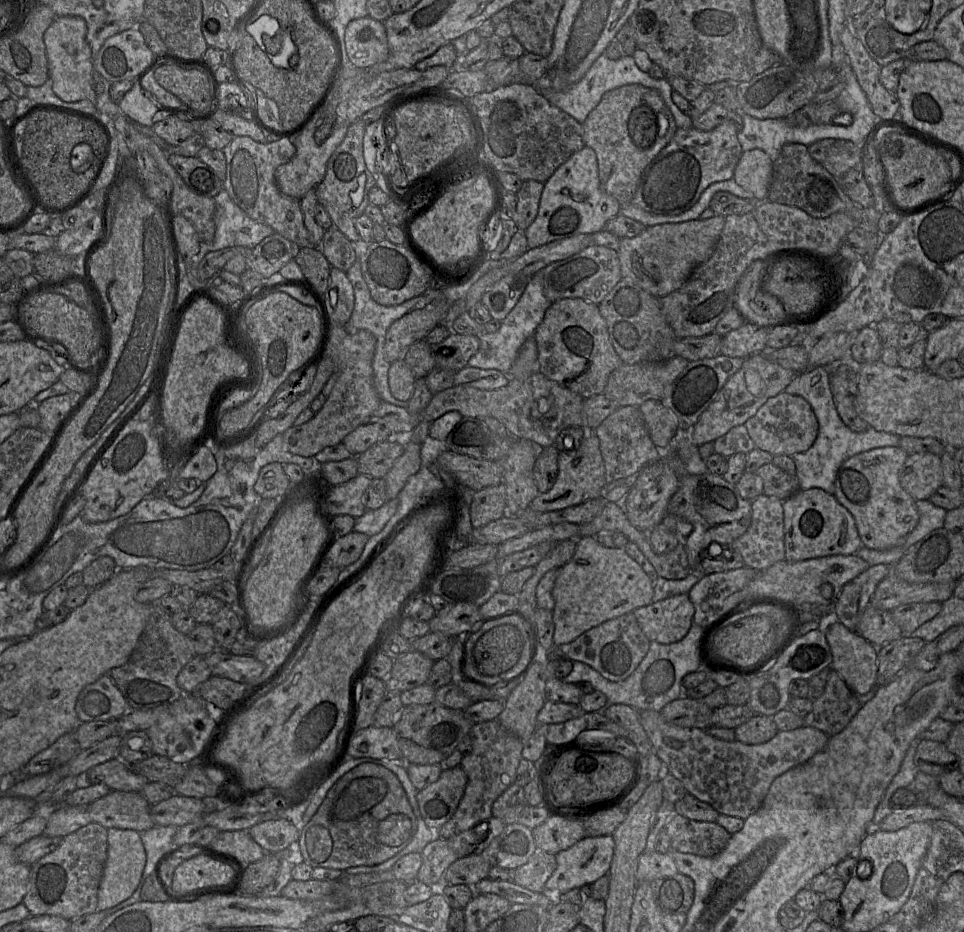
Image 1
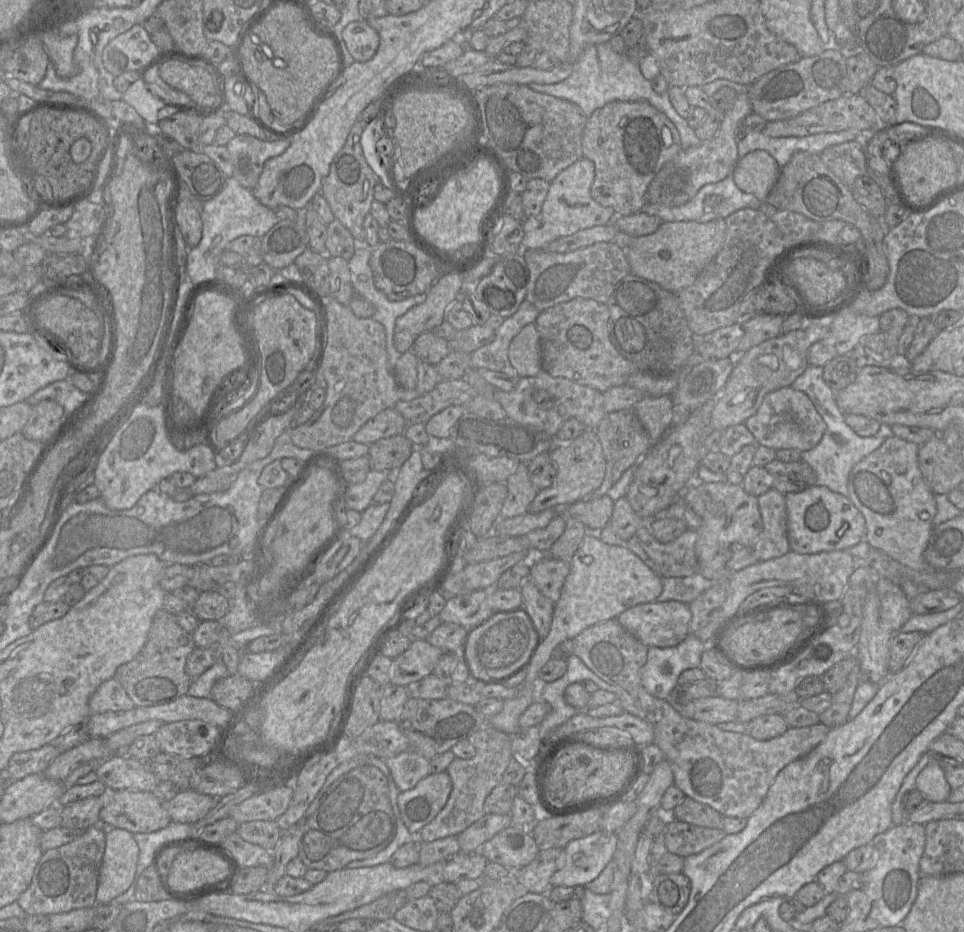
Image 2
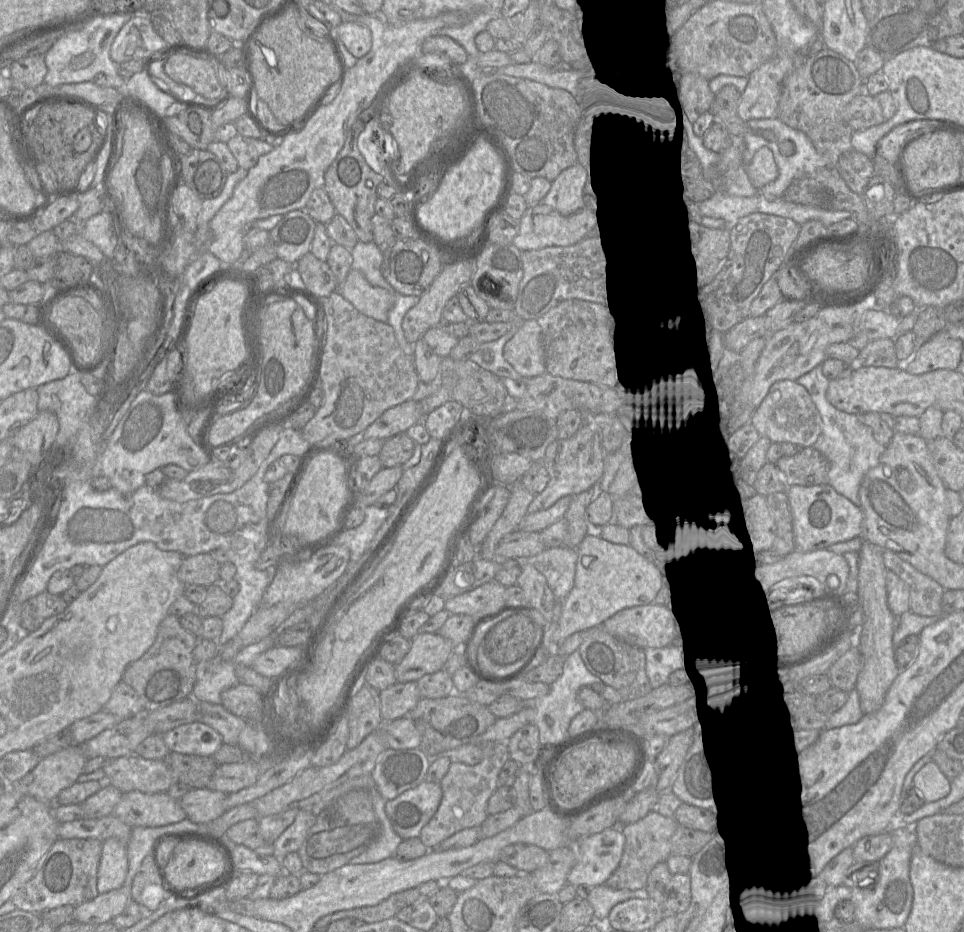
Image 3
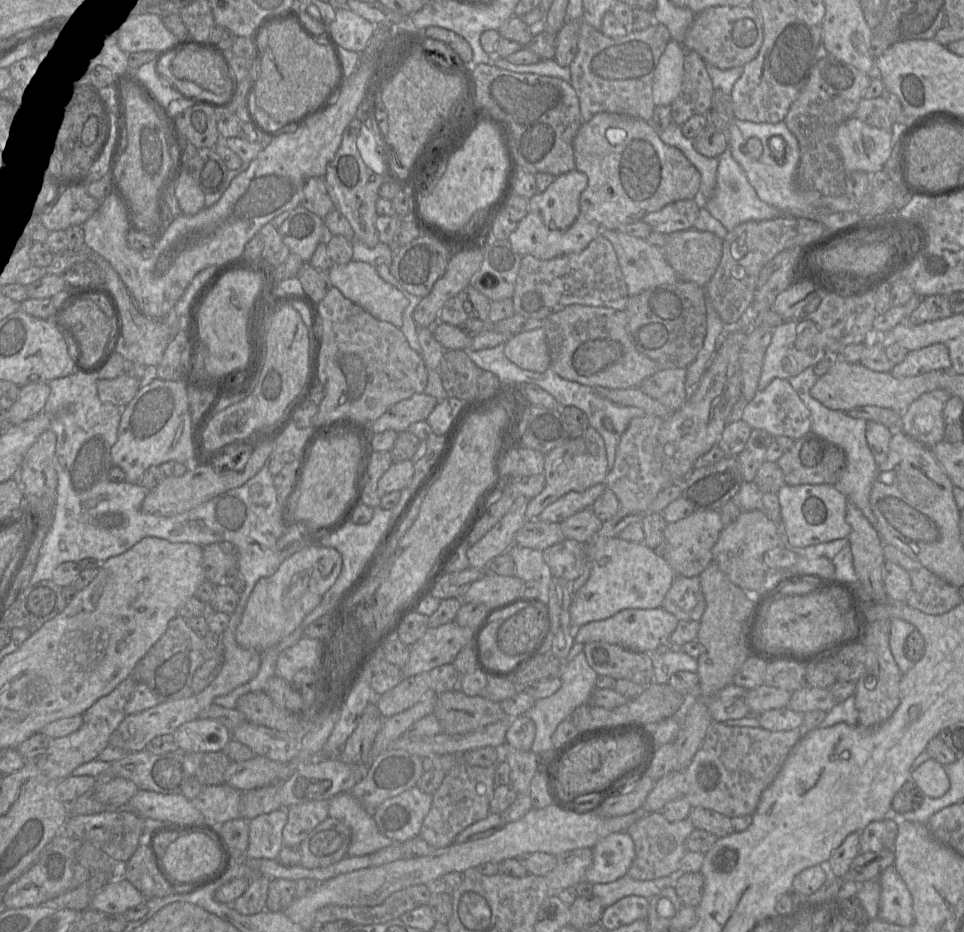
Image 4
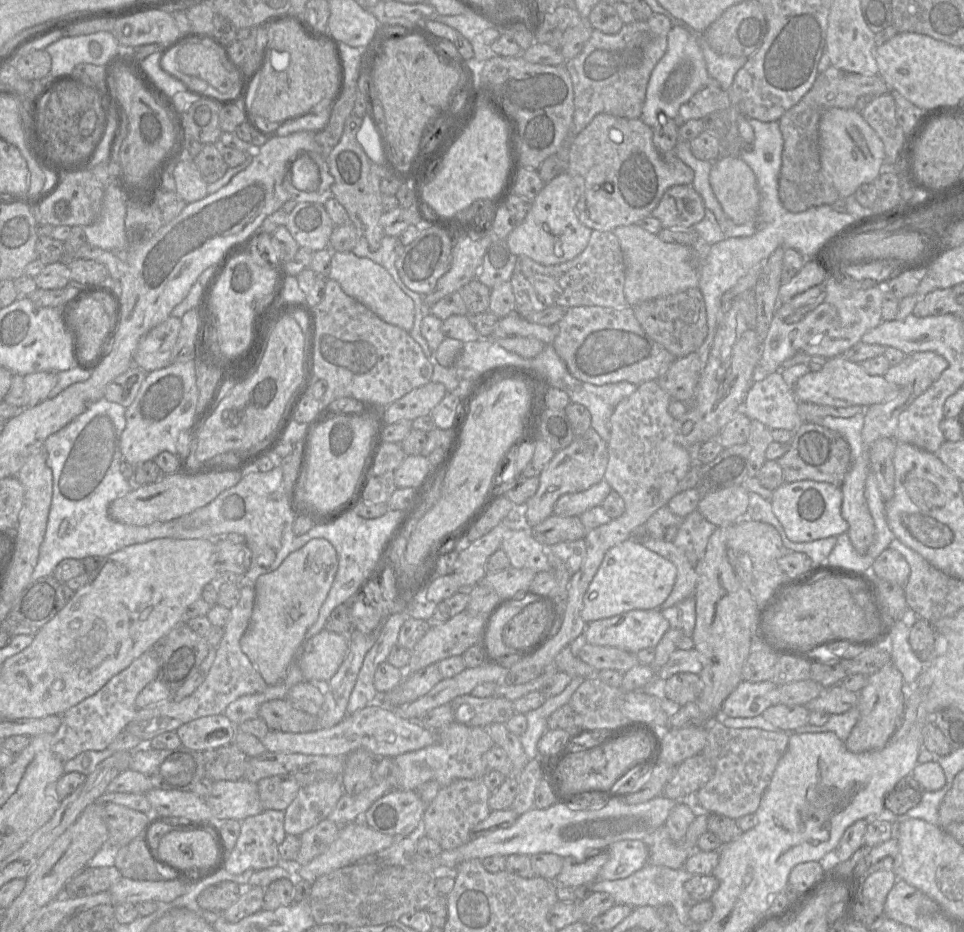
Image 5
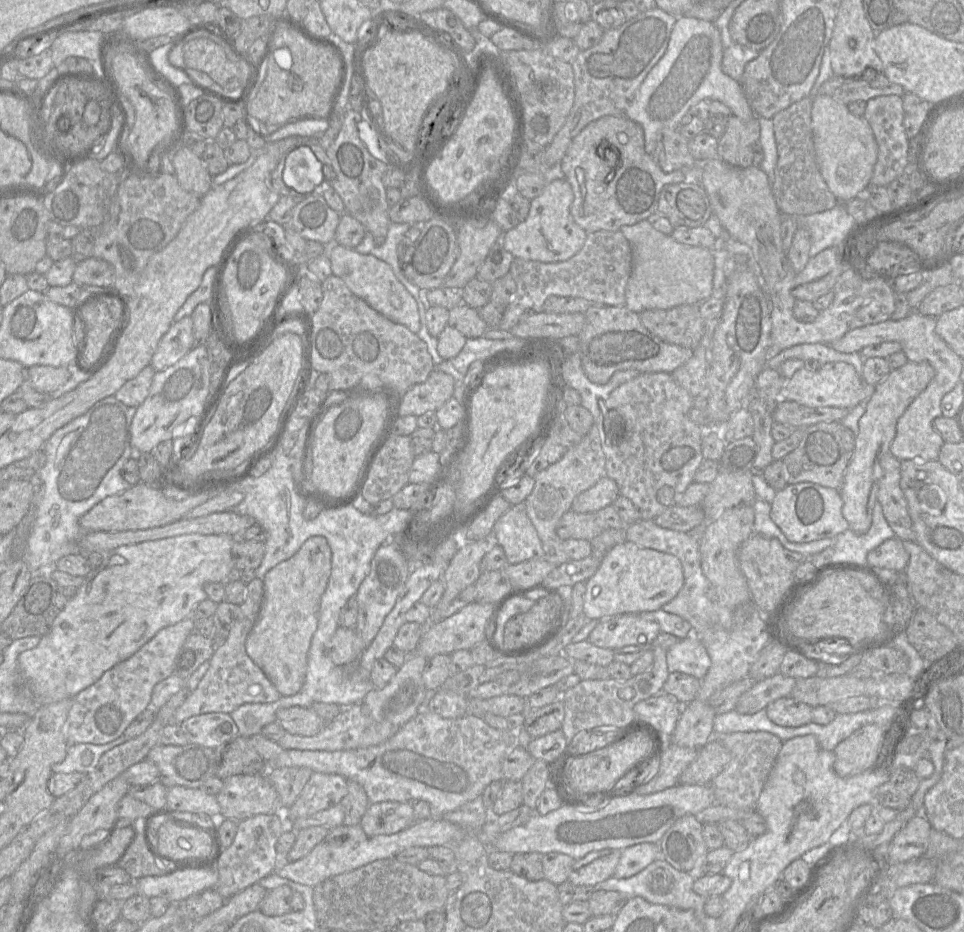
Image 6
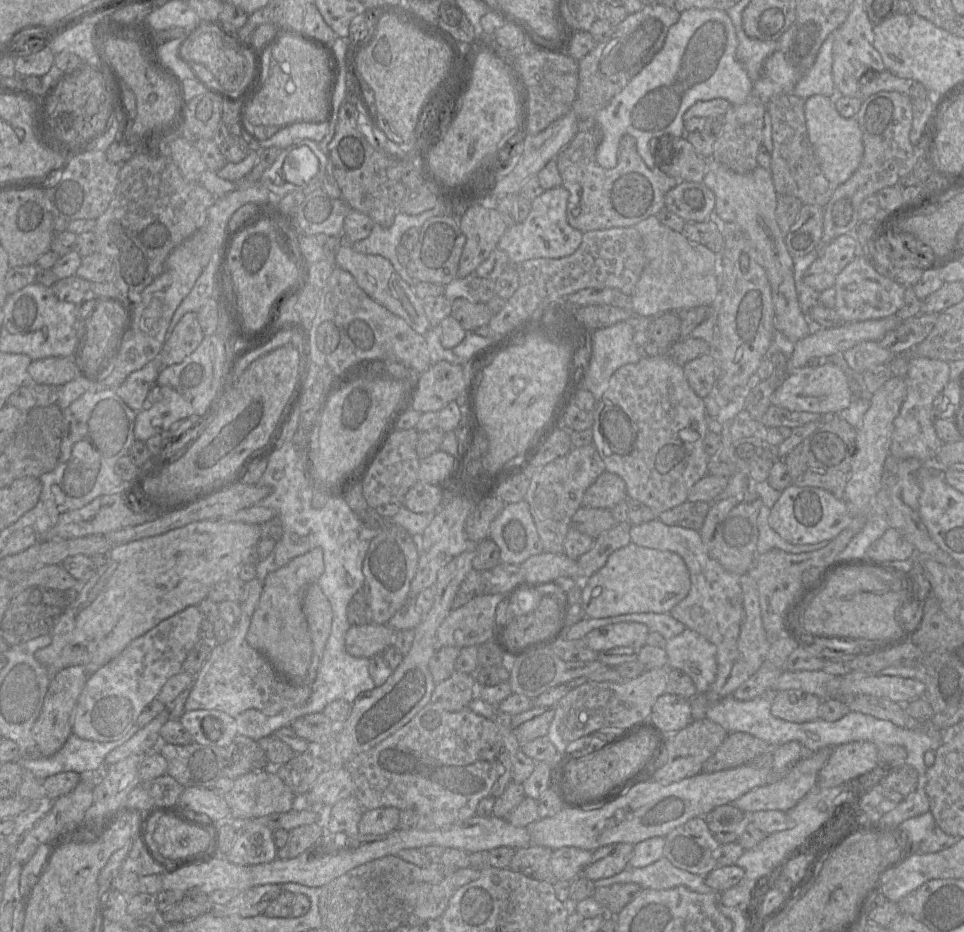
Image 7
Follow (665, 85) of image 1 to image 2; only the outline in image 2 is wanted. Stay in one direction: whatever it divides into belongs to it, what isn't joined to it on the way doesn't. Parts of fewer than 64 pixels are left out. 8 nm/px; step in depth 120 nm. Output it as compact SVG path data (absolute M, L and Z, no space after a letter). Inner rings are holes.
M609 42L587 45L574 62L574 69L566 79L553 84L529 83L528 87L534 91L574 103L585 117L589 117L594 110L613 101L646 101L664 113L674 124L681 140L682 149L697 146L702 142L695 135L694 129L688 125L686 119L675 111L669 101L667 91L657 94L651 86L651 81L642 75L638 62L632 60L626 53L615 52Z

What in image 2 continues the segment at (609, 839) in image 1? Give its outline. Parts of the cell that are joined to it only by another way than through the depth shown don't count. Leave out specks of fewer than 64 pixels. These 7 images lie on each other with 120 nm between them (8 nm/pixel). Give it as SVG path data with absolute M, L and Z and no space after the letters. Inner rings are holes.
M596 831L571 841L565 848L565 862L551 877L553 887L576 887L594 881L613 860L616 833Z

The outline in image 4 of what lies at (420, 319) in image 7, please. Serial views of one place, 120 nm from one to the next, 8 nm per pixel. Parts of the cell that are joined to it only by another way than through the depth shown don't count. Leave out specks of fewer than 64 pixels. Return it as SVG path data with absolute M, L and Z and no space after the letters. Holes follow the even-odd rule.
M351 260L345 264L334 264L328 270L332 286L336 287L344 297L359 305L374 318L401 328L403 312L408 306L408 299L393 285L383 280L377 270L367 262Z

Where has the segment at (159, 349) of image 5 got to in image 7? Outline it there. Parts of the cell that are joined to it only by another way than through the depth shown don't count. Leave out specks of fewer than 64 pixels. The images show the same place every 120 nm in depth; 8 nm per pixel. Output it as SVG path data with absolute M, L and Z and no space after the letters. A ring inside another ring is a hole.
M185 313L158 354L162 367L181 363L199 346L203 338L204 334L199 325L197 313Z

